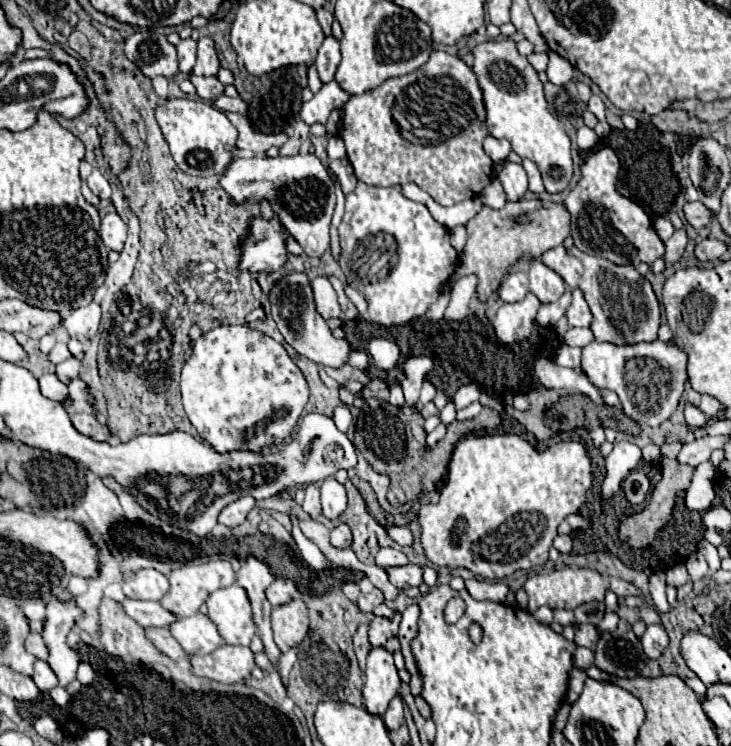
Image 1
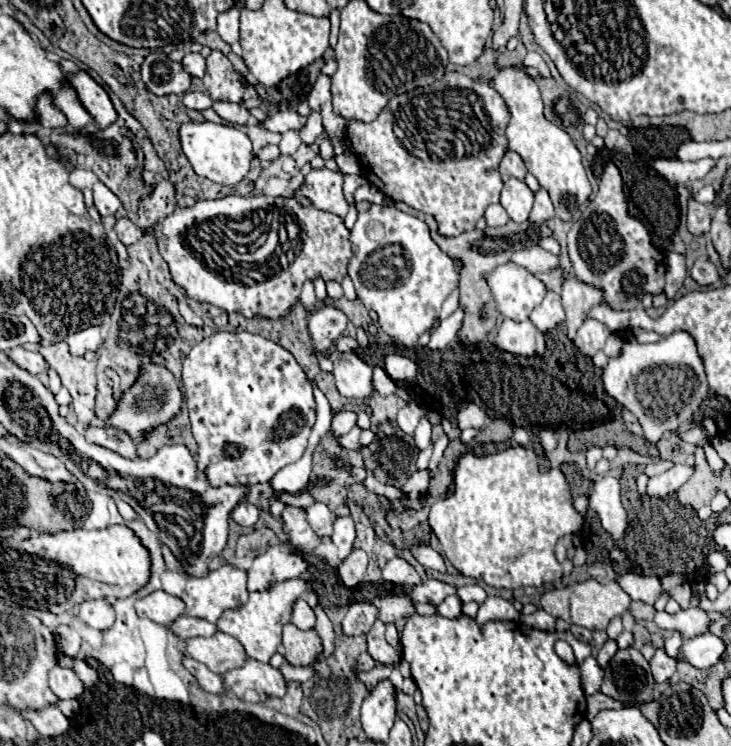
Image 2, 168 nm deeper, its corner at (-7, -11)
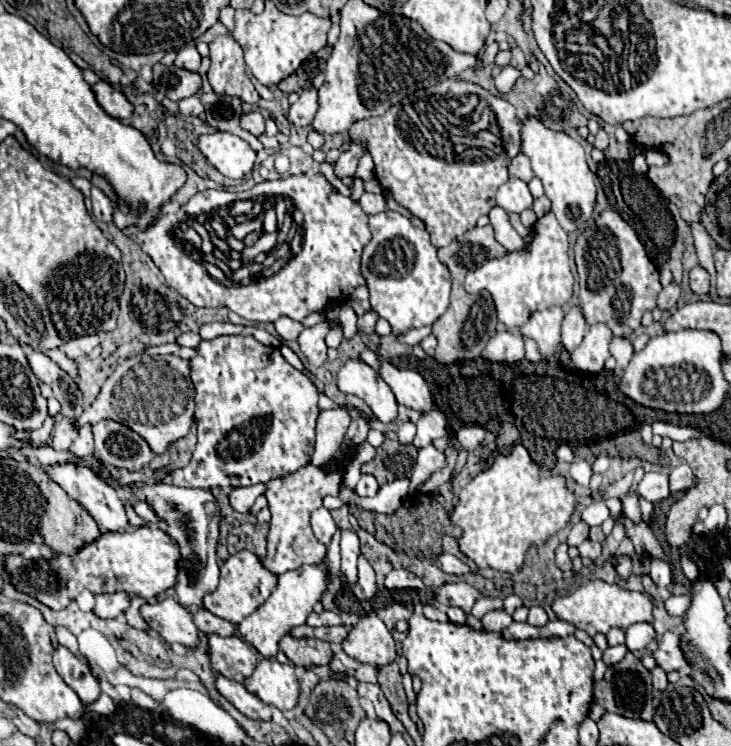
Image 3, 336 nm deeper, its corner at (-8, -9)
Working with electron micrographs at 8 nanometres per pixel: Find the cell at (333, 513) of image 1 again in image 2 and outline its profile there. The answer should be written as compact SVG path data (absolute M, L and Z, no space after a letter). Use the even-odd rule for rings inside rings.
M345 516L345 518L337 518L333 528L335 528L335 532L333 532L331 540L339 548L339 560L345 560L351 554L351 550L353 550L355 524L353 524L353 520L349 516Z

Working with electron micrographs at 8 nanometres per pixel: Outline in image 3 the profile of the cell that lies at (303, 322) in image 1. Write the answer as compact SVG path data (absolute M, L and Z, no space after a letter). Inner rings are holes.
M360 358L348 360L338 372L338 388L344 394L354 394L362 398L370 410L382 422L392 422L396 418L396 400L388 384L378 376L378 372L362 362Z

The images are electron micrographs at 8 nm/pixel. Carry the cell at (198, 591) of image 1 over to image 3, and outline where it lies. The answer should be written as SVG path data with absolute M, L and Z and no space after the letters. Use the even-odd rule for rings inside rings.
M242 550L242 552L234 554L234 556L230 556L222 564L222 568L220 568L220 584L212 594L204 596L202 608L206 608L208 612L212 612L212 614L216 614L216 616L220 616L220 618L224 618L224 620L228 620L232 624L238 624L240 620L250 616L270 596L274 586L276 586L276 576L272 572L268 572L252 552Z

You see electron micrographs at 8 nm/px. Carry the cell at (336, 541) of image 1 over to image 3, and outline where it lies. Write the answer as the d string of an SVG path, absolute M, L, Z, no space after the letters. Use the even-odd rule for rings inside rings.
M364 556L358 558L358 580L356 580L356 586L352 586L352 592L358 600L370 600L376 594L374 568Z

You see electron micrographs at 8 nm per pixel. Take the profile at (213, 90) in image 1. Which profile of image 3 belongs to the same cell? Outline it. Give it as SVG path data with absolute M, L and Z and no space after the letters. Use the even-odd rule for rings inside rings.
M260 110L254 112L246 112L240 116L240 128L248 130L254 136L260 136L264 132L264 118L260 114Z

